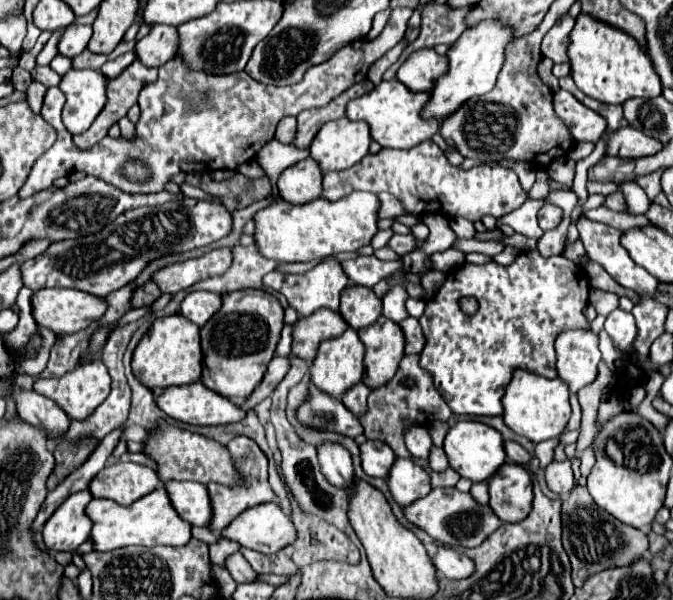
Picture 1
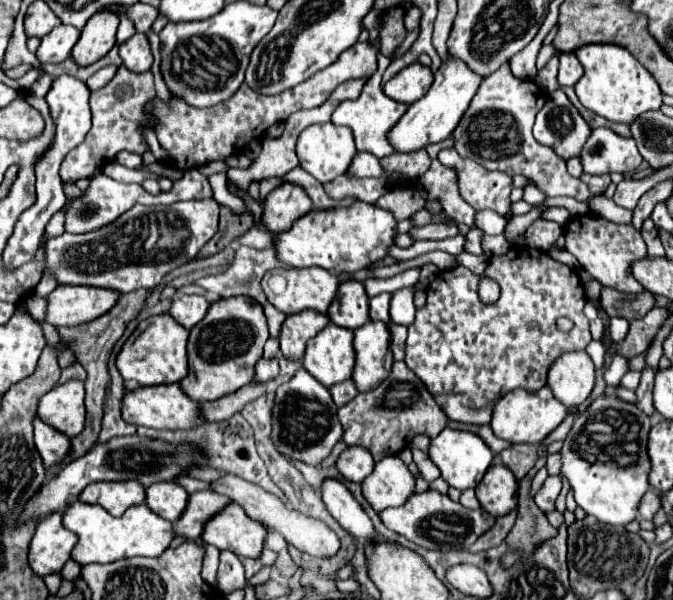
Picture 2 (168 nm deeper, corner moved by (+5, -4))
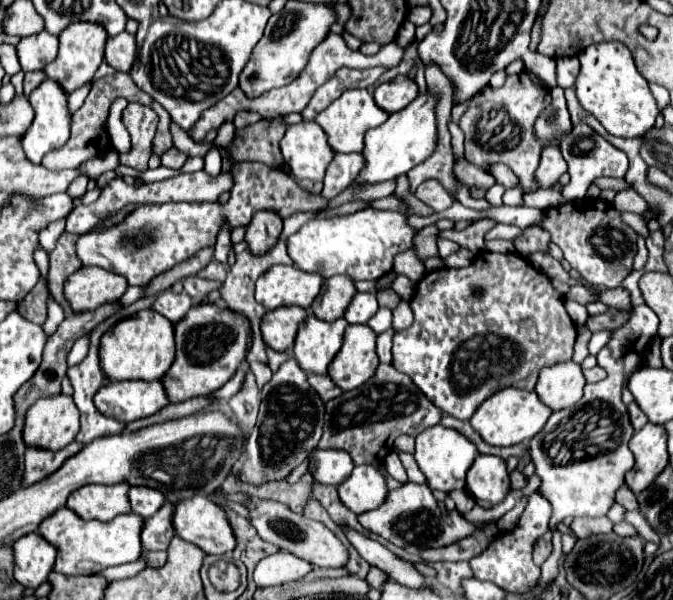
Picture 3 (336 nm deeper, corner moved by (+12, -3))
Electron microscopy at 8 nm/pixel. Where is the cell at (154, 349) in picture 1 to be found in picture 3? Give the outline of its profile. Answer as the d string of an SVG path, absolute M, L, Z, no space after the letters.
M142 310L134 314L132 318L126 318L118 322L112 330L108 330L100 340L100 366L104 374L110 380L162 380L162 376L168 372L168 368L174 362L174 324L168 324L164 316L160 316L156 310Z

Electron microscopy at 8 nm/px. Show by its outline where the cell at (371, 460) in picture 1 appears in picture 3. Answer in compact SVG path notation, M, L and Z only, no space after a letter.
M314 450L312 454L312 468L314 468L314 480L322 482L322 484L342 484L354 464L352 464L352 456L348 456L348 452L340 452L340 450Z

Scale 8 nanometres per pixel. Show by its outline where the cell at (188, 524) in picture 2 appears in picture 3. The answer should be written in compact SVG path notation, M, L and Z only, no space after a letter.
M166 502L152 518L148 518L144 522L142 528L142 546L144 550L166 550L172 536L176 532L172 532L172 508L176 504L174 502Z

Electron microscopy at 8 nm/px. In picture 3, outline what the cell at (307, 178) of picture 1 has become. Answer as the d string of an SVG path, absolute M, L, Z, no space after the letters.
M256 212L256 216L252 216L250 224L246 226L244 240L248 242L248 248L252 248L252 252L262 254L278 242L280 232L282 220L280 216L276 216L276 212Z

